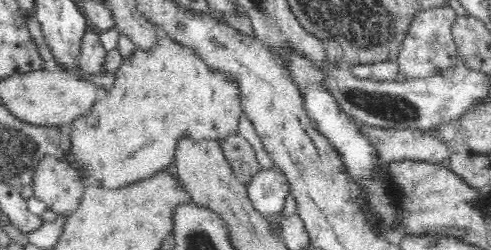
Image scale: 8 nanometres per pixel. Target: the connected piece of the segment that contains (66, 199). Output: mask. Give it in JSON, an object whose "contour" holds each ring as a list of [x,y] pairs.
{"contour":[[[44,154],[31,177],[34,195],[57,216],[70,215],[81,204],[85,182],[70,159]]]}

